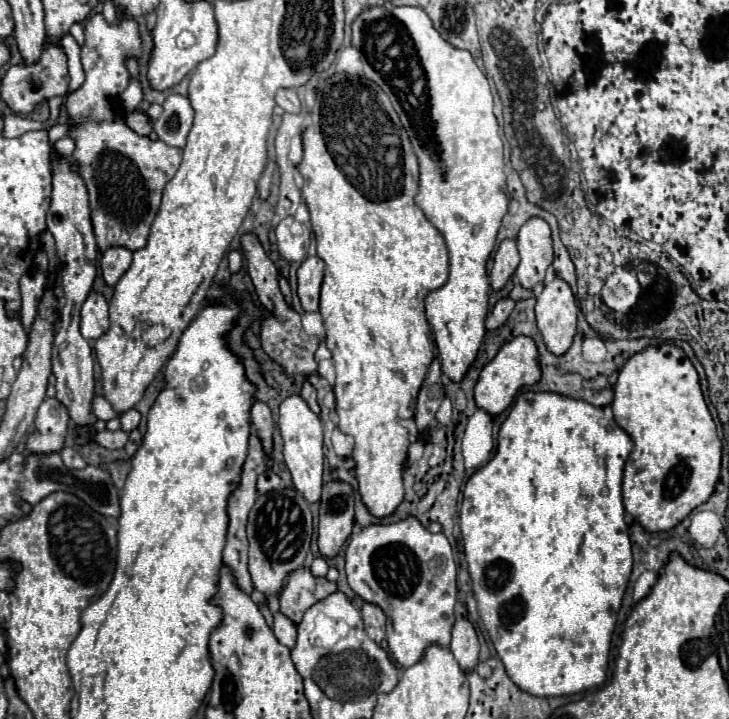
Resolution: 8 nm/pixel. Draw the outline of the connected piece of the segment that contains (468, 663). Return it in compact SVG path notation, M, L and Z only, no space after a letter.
M460 613L456 615L456 623L452 629L452 641L450 641L450 651L454 653L456 661L460 663L462 671L470 673L478 665L478 635L468 619L460 619Z

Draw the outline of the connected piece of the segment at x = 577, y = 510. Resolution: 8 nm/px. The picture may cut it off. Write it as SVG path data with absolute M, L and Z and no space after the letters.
M522 393L516 397L506 421L498 433L498 447L494 457L480 467L464 487L464 499L460 507L460 529L464 539L464 551L468 559L468 571L472 579L472 591L478 603L478 611L484 627L498 651L500 661L508 677L528 695L534 697L560 697L582 693L590 687L598 687L606 681L608 673L608 657L612 631L616 625L616 613L622 605L622 597L632 571L632 549L628 537L628 525L624 521L624 505L622 505L622 471L624 463L632 451L630 435L620 429L614 421L602 425L602 409L592 407L590 403L568 399L556 393Z

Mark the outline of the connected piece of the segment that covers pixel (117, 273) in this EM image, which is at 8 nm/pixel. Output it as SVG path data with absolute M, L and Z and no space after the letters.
M124 247L106 249L102 253L102 261L100 261L106 285L114 287L118 283L118 279L126 273L130 263L132 263L132 253L128 249L124 249Z

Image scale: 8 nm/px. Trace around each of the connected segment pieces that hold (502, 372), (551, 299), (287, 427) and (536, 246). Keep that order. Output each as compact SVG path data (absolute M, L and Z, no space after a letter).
M516 337L508 341L498 355L482 369L480 379L474 389L474 399L480 409L484 409L488 415L500 415L502 411L508 409L508 405L514 401L516 393L524 385L534 385L540 381L540 367L538 367L538 351L532 339L528 337Z
M556 277L544 285L536 303L536 321L550 353L564 355L570 349L576 333L576 315L576 299L566 281Z
M292 395L280 403L278 425L284 439L284 461L292 473L296 491L300 491L308 503L318 503L322 491L322 469L324 469L322 423L318 415L306 405L306 401L300 395Z
M532 217L522 225L516 243L522 259L516 269L516 277L524 289L534 289L538 283L544 283L546 269L554 261L548 223L544 219Z

